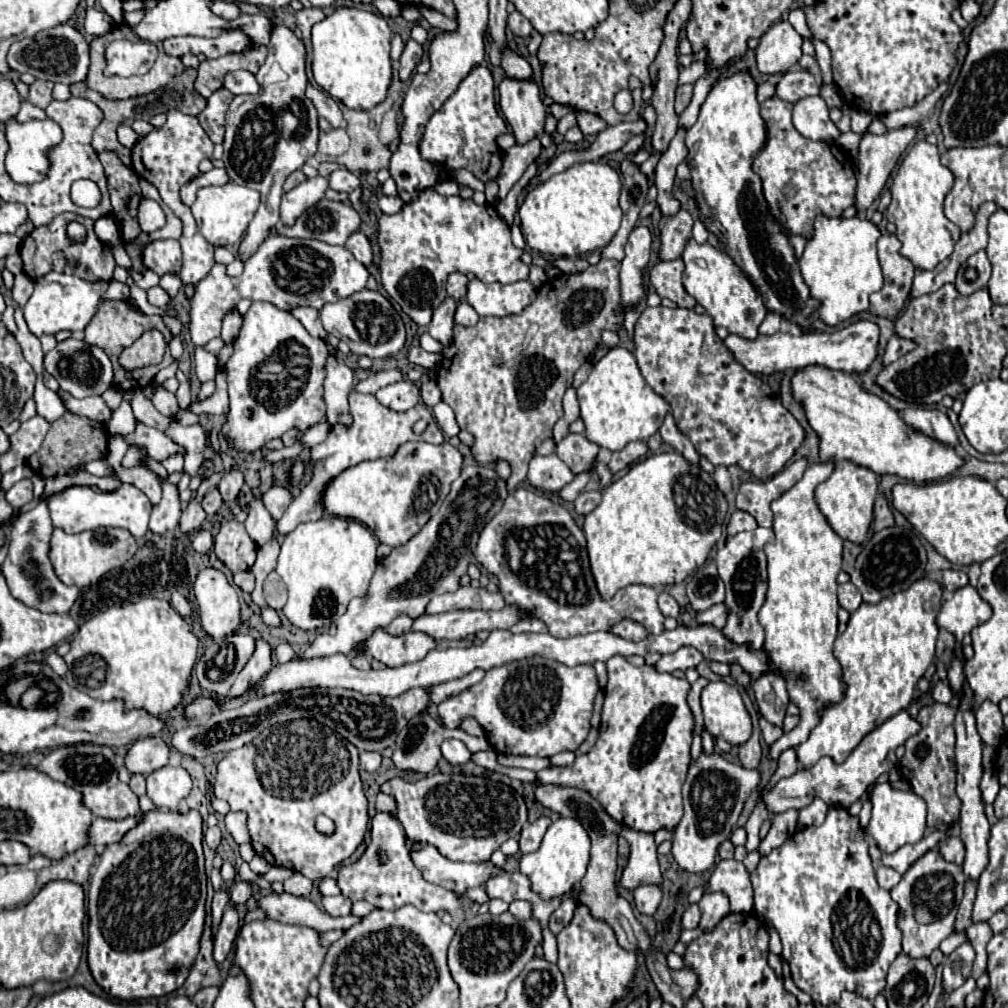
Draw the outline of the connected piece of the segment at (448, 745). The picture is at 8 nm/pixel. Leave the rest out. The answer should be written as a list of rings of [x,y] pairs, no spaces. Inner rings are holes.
[[[446,739],[442,743],[442,755],[452,763],[452,765],[464,765],[472,761],[472,751],[458,739]]]

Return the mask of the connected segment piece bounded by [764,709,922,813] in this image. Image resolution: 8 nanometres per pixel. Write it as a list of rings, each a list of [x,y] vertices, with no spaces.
[[[906,709],[896,713],[894,717],[884,721],[878,729],[870,731],[842,765],[836,765],[830,757],[822,757],[816,763],[816,767],[808,771],[800,769],[792,777],[778,781],[776,787],[764,795],[768,811],[782,813],[788,809],[804,809],[806,805],[810,805],[810,801],[814,801],[814,797],[820,797],[828,807],[848,809],[854,801],[862,797],[862,793],[868,789],[868,783],[874,783],[884,771],[890,771],[898,763],[894,755],[896,747],[904,745],[906,739],[918,733],[918,729],[922,729],[922,725],[918,725],[918,721]]]

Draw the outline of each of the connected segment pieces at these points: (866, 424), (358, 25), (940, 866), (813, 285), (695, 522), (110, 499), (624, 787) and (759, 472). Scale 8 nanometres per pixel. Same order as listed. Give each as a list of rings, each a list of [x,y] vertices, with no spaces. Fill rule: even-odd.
[[[808,365],[806,369],[794,371],[790,387],[794,399],[804,407],[810,427],[820,439],[820,461],[828,461],[830,457],[834,457],[836,463],[848,459],[878,475],[890,473],[916,483],[938,481],[964,465],[964,457],[960,457],[952,445],[932,439],[904,423],[896,409],[892,409],[882,397],[866,393],[850,373]]]
[[[340,7],[312,27],[312,71],[316,83],[350,109],[374,109],[386,99],[392,83],[392,31],[384,17]]]
[[[932,849],[926,855],[922,855],[902,875],[902,881],[896,887],[892,887],[890,895],[904,911],[904,917],[900,921],[900,929],[904,933],[902,935],[902,951],[908,957],[914,957],[914,959],[930,957],[930,953],[934,949],[938,949],[938,945],[948,935],[952,935],[956,911],[958,911],[960,901],[962,901],[964,881],[966,881],[966,875],[962,873],[962,867],[950,865],[938,853],[938,849]]]
[[[818,215],[814,221],[814,231],[806,241],[806,249],[800,259],[800,271],[810,287],[812,295],[822,301],[818,315],[828,325],[836,325],[852,315],[868,309],[870,293],[878,291],[884,283],[882,271],[876,255],[876,241],[880,239],[880,229],[868,219],[850,217],[828,217]]]
[[[660,453],[660,455],[650,455],[646,457],[644,461],[636,463],[630,467],[630,471],[620,477],[618,481],[614,481],[610,487],[606,487],[602,491],[602,503],[586,515],[586,521],[584,521],[584,535],[586,535],[586,551],[588,551],[588,557],[590,557],[590,569],[592,569],[592,575],[594,575],[594,581],[596,581],[596,587],[598,587],[598,593],[602,599],[612,599],[616,591],[620,591],[622,587],[628,587],[632,583],[642,583],[642,585],[648,585],[648,587],[666,587],[666,585],[676,585],[676,583],[682,583],[688,575],[692,575],[696,569],[700,569],[704,563],[706,563],[706,557],[710,553],[710,549],[716,545],[716,541],[720,539],[722,535],[722,527],[724,527],[724,517],[726,517],[726,511],[728,511],[728,503],[726,503],[726,497],[724,493],[716,487],[714,479],[710,473],[706,473],[704,469],[700,469],[698,465],[692,465],[688,463],[680,453]]]
[[[122,483],[112,493],[104,493],[94,487],[72,485],[60,493],[50,495],[48,509],[50,509],[54,527],[60,527],[66,533],[82,533],[82,531],[98,529],[98,527],[122,527],[122,529],[128,529],[136,539],[140,539],[148,531],[152,503],[140,489],[136,489],[134,485],[128,485],[128,483]]]
[[[620,655],[606,661],[606,667],[608,667],[608,685],[604,689],[606,697],[604,697],[602,723],[596,745],[586,755],[578,755],[572,765],[548,767],[544,771],[538,771],[536,779],[540,783],[568,785],[588,791],[612,819],[636,831],[644,833],[656,833],[660,829],[674,831],[678,827],[678,821],[682,819],[680,791],[686,779],[688,765],[692,761],[690,743],[692,743],[694,719],[686,703],[690,683],[686,679],[676,679],[670,673],[658,673],[650,665],[634,667]]]
[[[646,307],[636,323],[634,347],[634,357],[646,383],[670,403],[672,415],[682,433],[686,433],[696,451],[708,457],[714,465],[738,465],[754,477],[766,481],[786,465],[804,441],[804,429],[800,423],[782,407],[780,397],[776,397],[764,381],[734,361],[732,353],[714,333],[714,325],[708,315],[696,315],[692,309],[680,307]]]

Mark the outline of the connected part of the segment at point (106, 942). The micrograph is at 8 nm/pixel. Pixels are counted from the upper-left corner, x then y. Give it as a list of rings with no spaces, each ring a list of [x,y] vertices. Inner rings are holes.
[[[150,811],[142,823],[126,833],[120,843],[104,849],[88,889],[88,965],[94,981],[112,997],[134,1001],[170,995],[184,985],[190,965],[200,949],[204,931],[206,873],[202,855],[202,817],[198,811],[186,815]]]

